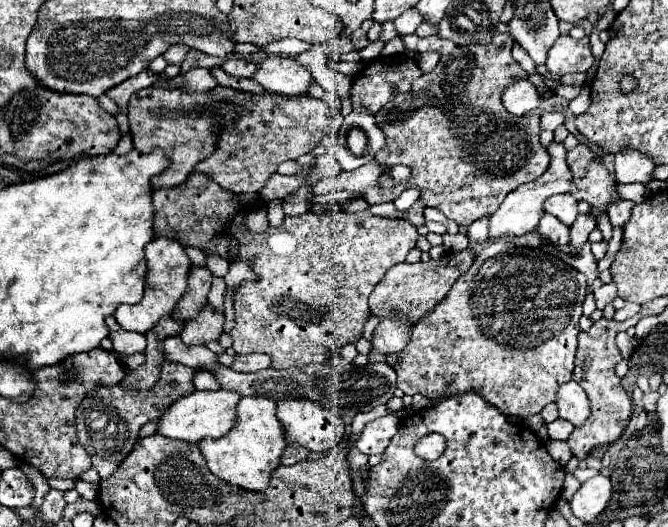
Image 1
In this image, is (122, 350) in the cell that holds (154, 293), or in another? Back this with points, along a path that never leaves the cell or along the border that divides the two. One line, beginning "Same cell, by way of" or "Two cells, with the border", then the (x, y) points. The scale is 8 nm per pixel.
Two cells, with the border (114, 315), (114, 317), (117, 319), (117, 322), (125, 330), (140, 332), (141, 334), (145, 335)

